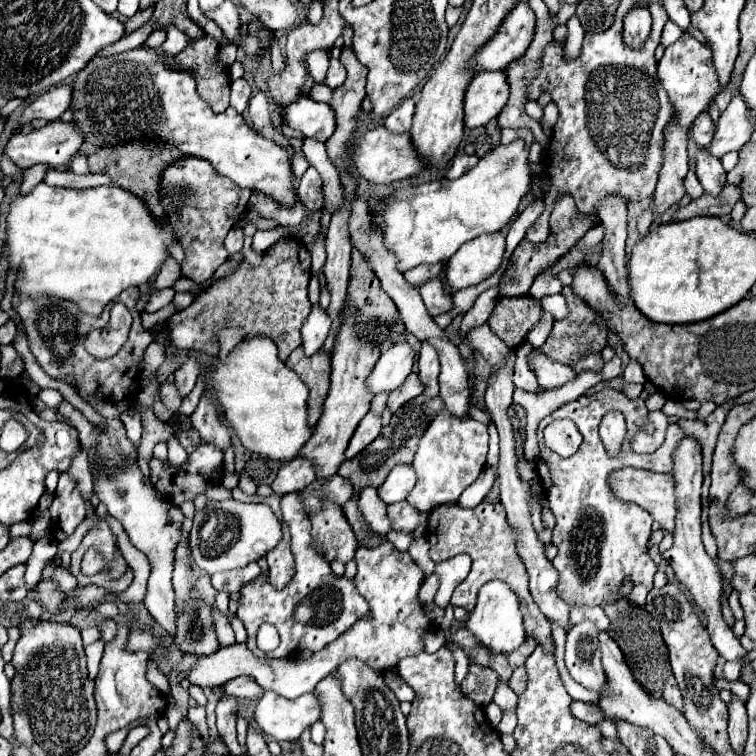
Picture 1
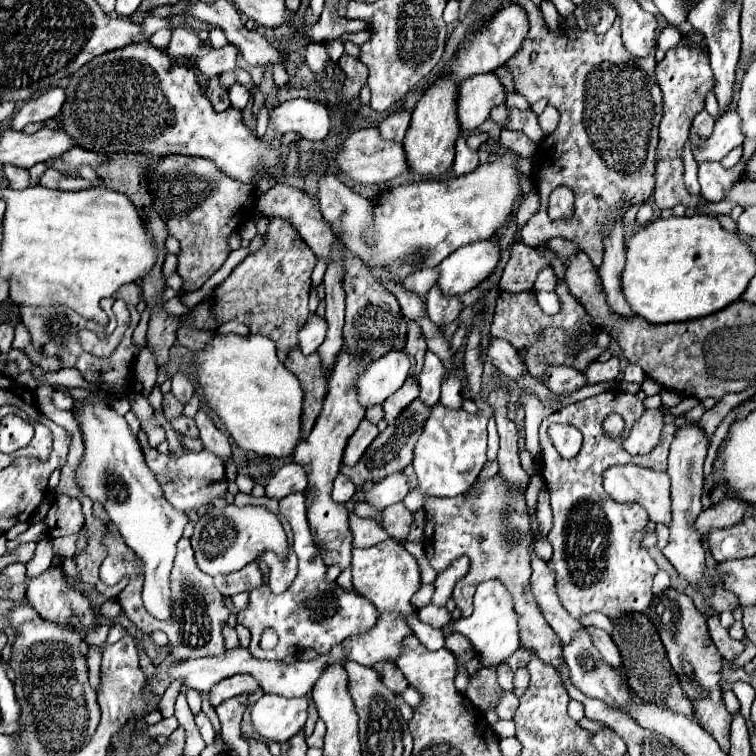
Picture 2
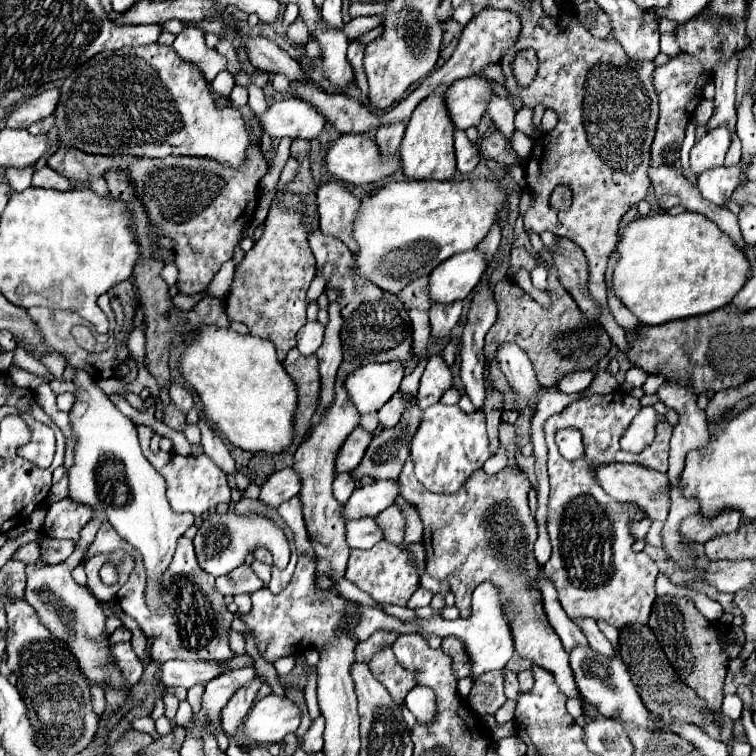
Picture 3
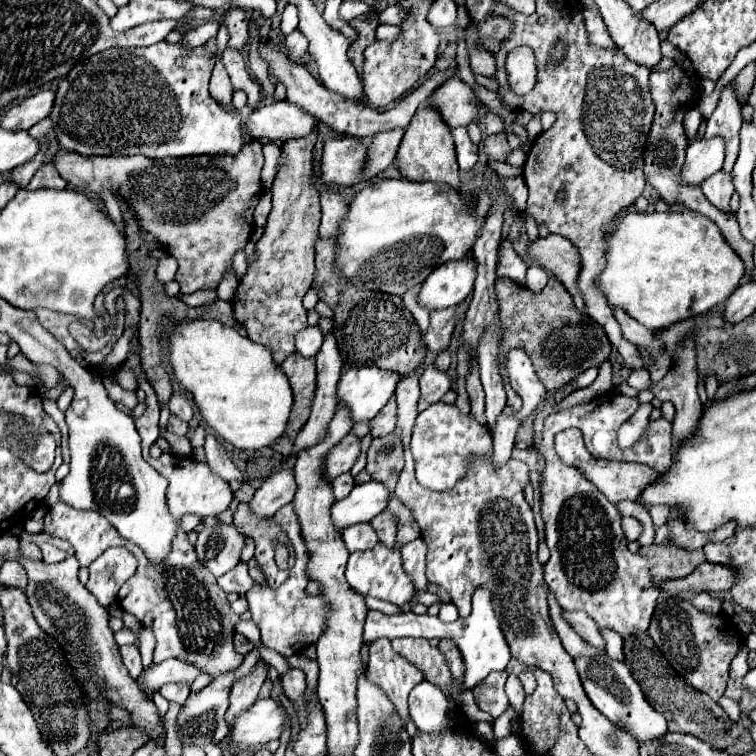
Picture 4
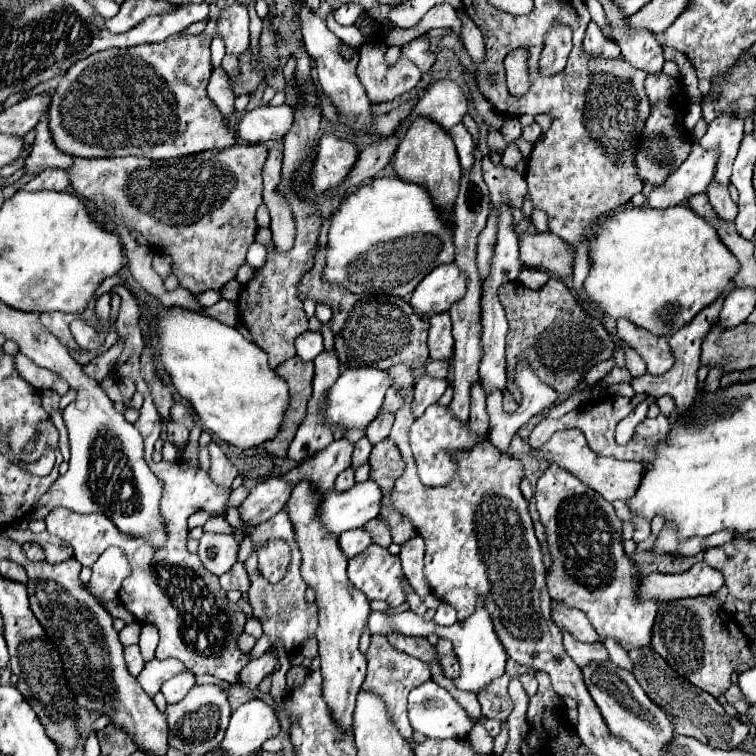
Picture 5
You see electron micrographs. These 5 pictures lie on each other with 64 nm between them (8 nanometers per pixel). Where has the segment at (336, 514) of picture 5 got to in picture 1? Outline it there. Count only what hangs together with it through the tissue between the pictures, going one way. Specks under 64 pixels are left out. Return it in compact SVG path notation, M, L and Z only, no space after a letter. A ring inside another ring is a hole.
M400 464L388 474L384 484L378 488L378 498L384 504L396 504L400 500L406 500L414 484L416 484L414 468L410 464Z

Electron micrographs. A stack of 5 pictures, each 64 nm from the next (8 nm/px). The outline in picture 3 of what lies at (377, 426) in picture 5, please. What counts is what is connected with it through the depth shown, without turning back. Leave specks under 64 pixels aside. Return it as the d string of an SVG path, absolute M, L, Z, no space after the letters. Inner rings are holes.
M396 392L396 396L392 396L392 400L388 400L388 404L384 404L378 410L378 426L382 430L394 428L404 412L404 406L406 406L406 398L400 392Z

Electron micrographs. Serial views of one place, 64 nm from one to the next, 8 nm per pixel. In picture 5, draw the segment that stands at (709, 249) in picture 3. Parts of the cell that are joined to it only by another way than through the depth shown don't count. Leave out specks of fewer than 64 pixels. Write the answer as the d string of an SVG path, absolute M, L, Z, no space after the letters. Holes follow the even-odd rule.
M682 204L668 208L626 208L606 216L590 238L588 258L590 272L582 284L586 298L614 320L626 318L656 336L672 336L680 326L688 324L726 290L738 270L738 262L720 242L716 230Z

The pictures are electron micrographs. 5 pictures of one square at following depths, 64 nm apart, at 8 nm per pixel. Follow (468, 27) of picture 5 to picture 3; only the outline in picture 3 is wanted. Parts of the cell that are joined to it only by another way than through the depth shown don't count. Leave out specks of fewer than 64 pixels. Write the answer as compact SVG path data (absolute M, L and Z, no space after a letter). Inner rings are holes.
M488 64L486 68L482 68L478 74L482 74L484 78L490 78L490 80L496 80L500 84L504 84L504 76L502 76L502 68L498 64Z

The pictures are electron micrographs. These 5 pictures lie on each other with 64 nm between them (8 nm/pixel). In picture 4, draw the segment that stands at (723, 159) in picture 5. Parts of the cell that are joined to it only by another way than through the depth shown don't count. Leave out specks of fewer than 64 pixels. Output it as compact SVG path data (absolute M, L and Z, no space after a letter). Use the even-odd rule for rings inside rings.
M726 86L722 90L716 110L706 120L706 132L704 132L704 138L714 138L714 136L724 138L724 142L726 142L726 160L722 166L724 172L730 172L736 162L738 144L740 144L740 140L738 140L740 126L742 126L740 104L736 104L736 96L734 96L732 88Z

